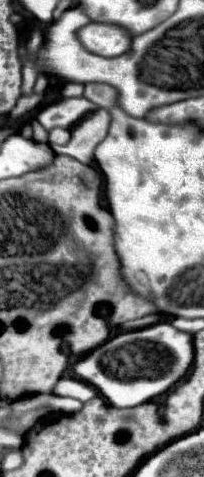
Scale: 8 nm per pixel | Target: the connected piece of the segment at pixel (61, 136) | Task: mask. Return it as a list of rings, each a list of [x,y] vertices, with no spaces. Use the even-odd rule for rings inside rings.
[[[55,128],[49,132],[48,143],[50,145],[64,145],[70,141],[70,131],[63,128]]]

